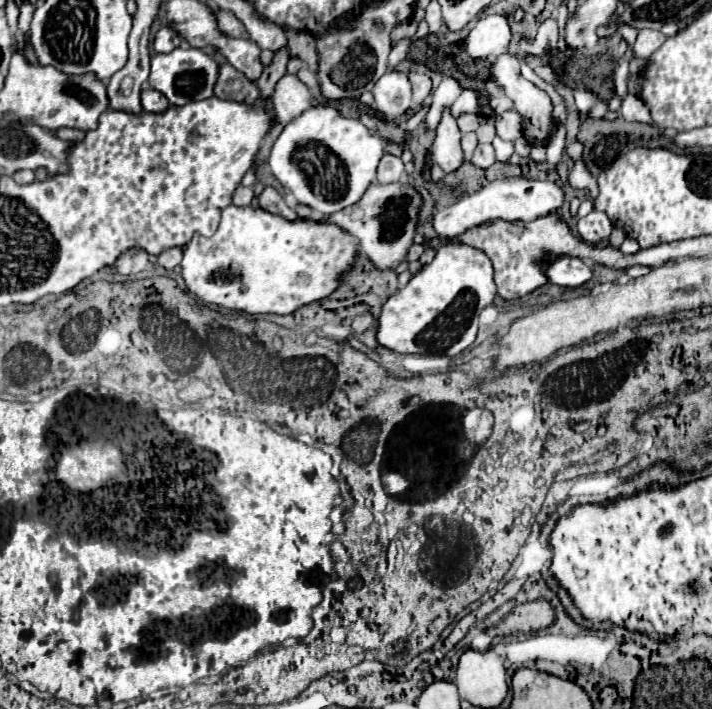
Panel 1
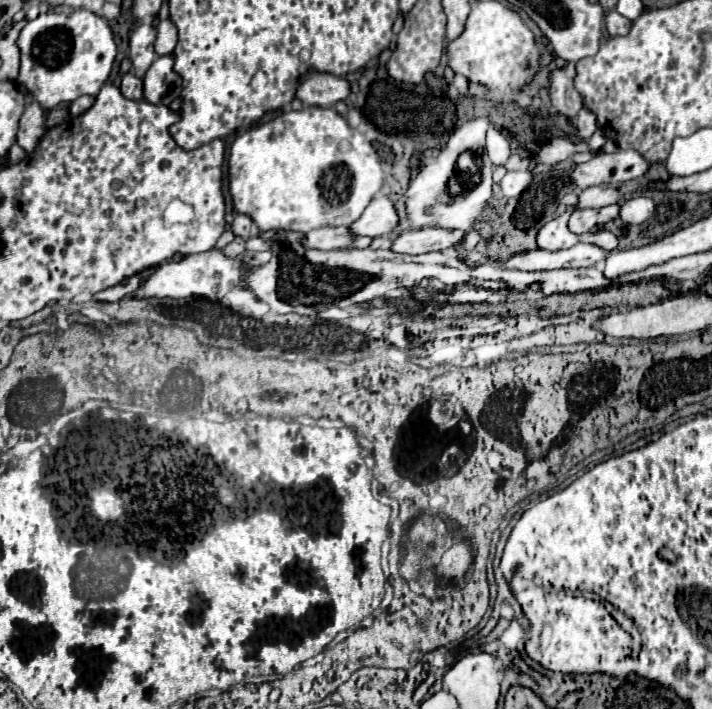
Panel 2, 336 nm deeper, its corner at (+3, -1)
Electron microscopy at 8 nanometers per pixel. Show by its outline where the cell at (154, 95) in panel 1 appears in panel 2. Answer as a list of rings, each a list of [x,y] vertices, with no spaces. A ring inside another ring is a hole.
[[[128,72],[124,78],[122,78],[122,84],[120,84],[120,90],[126,98],[130,100],[142,100],[142,80],[138,76],[134,76],[132,72]]]

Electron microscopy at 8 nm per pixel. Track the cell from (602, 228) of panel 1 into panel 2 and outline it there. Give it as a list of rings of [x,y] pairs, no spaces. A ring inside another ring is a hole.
[[[554,218],[552,222],[540,228],[536,242],[542,250],[560,250],[576,244],[576,236],[568,230],[566,218]]]

